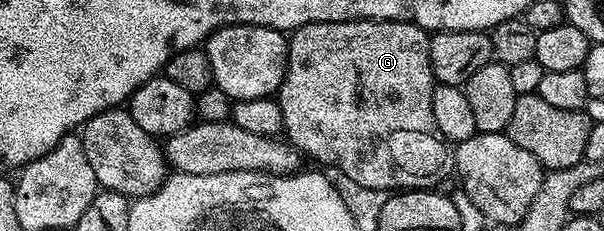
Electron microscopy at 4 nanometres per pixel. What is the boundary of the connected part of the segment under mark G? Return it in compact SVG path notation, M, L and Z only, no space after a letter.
M339 20L338 22L314 22L303 24L288 36L288 69L284 71L284 81L280 83L278 99L284 119L283 135L297 152L337 168L348 180L353 180L360 188L377 188L387 193L389 190L432 190L447 172L450 172L450 144L445 140L438 122L434 122L432 105L432 67L430 66L429 33L406 20Z

